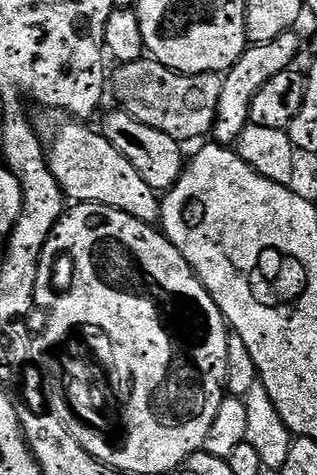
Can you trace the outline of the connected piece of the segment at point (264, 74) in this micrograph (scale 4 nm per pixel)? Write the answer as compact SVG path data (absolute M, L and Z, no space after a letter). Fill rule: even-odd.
M293 31L284 33L275 40L267 42L266 45L250 44L244 55L237 60L237 64L224 74L217 108L217 120L214 121L211 130L212 136L217 136L218 138L214 138L222 146L232 146L241 136L246 125L250 124L249 108L257 91L262 89L275 74L284 73L292 66L289 64L296 59L297 52L301 49L301 41L295 34L296 32Z

